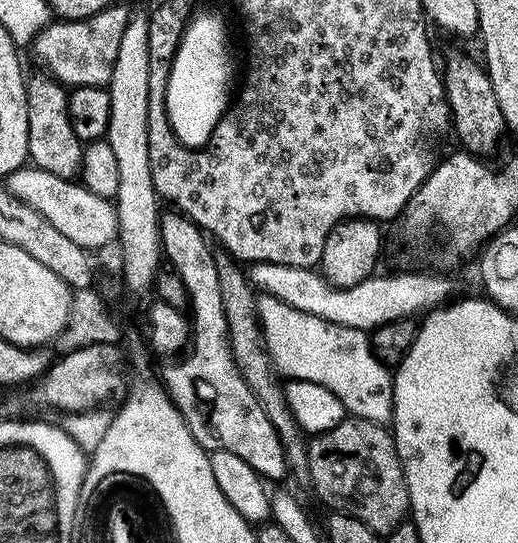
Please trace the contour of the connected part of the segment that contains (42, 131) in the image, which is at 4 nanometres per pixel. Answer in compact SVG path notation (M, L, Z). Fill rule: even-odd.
M39 71L26 82L26 106L28 107L28 157L37 168L52 175L74 179L82 172L84 142L72 131L68 119L67 86L61 81Z

